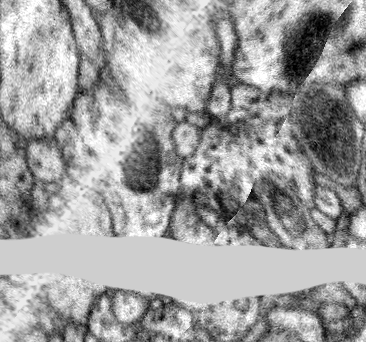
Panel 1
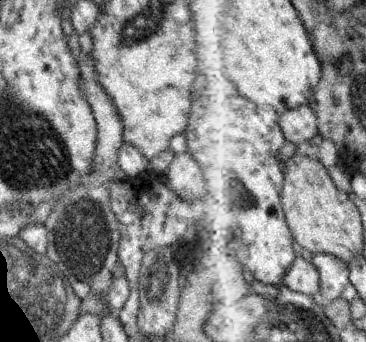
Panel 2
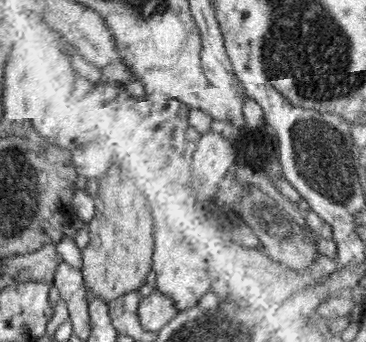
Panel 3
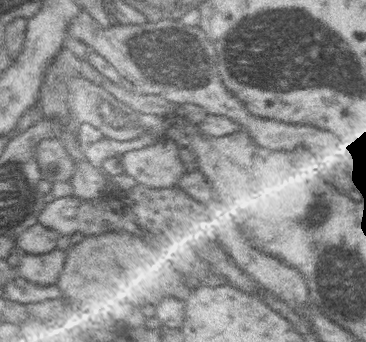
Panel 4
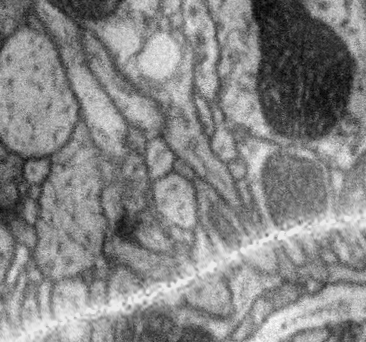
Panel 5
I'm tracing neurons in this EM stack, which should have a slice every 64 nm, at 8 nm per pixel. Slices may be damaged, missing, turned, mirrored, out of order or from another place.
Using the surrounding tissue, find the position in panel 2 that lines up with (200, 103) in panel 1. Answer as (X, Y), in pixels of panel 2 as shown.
(147, 142)

